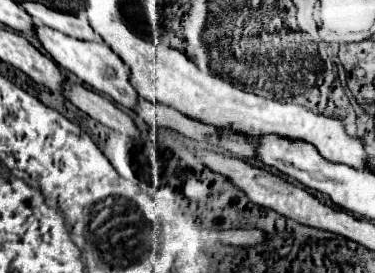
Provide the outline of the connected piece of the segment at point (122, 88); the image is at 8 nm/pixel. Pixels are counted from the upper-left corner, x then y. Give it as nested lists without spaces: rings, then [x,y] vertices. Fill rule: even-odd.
[[[35,25],[33,33],[37,35],[41,47],[49,53],[49,57],[65,71],[77,75],[83,83],[87,83],[89,87],[93,87],[95,91],[109,95],[115,103],[131,109],[131,105],[135,105],[135,97],[139,97],[135,93],[135,89],[131,89],[131,81],[127,79],[127,67],[123,65],[123,61],[119,61],[119,57],[115,57],[115,53],[111,53],[111,49],[107,49],[107,45],[103,43],[95,43],[95,41],[79,41],[73,39],[65,33],[59,31],[51,31],[45,25]]]

